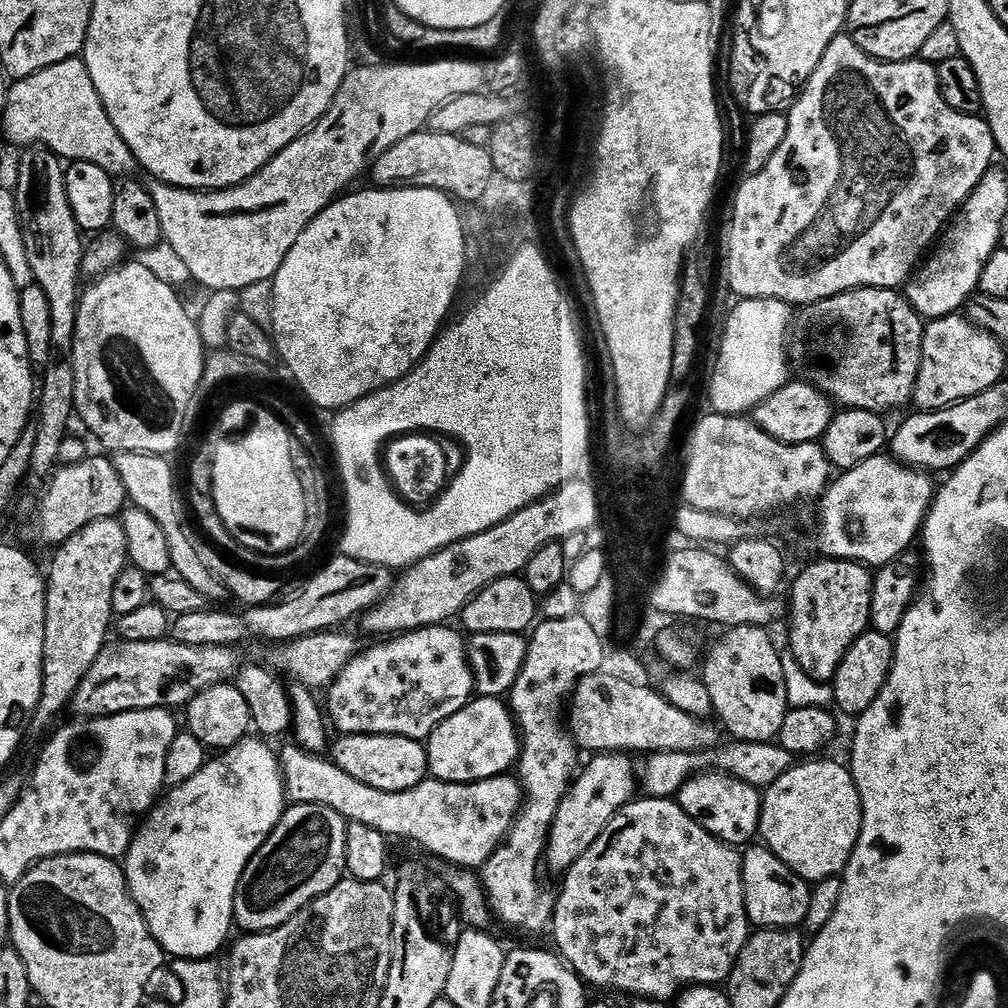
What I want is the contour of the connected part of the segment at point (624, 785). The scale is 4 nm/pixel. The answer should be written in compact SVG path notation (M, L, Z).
M611 751L597 753L589 763L585 763L568 796L560 803L556 821L552 824L546 849L547 863L550 862L561 870L571 868L579 856L586 854L586 850L594 846L598 834L602 834L608 823L637 795L638 768L636 772L636 766L630 757L629 753L623 751Z

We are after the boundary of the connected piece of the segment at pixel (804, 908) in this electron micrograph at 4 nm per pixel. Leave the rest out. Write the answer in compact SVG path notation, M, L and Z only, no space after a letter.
M767 846L749 847L744 857L744 889L748 895L751 915L769 929L795 929L803 925L810 914L813 885L796 869L791 868Z

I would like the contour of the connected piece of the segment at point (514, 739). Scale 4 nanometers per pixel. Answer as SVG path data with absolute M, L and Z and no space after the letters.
M480 696L469 700L467 706L446 718L427 737L428 767L431 775L447 784L473 784L505 775L520 758L522 737L518 725L503 699Z

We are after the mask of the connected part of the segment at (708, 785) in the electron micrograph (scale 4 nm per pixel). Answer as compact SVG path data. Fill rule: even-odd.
M723 770L701 771L680 787L678 802L708 831L734 846L744 846L760 831L762 792L754 784L738 779ZM745 843L745 844L744 844Z

